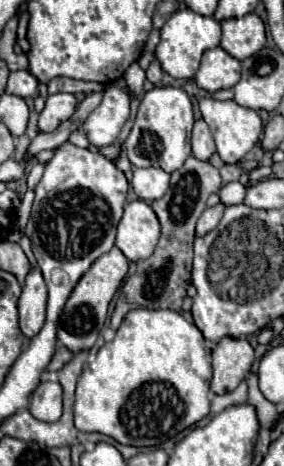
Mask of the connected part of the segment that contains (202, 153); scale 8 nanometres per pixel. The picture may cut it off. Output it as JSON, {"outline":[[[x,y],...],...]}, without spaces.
{"outline":[[[203,119],[195,121],[193,135],[191,135],[191,147],[193,147],[193,155],[201,161],[207,161],[215,153],[215,143],[213,143],[211,131]]]}

